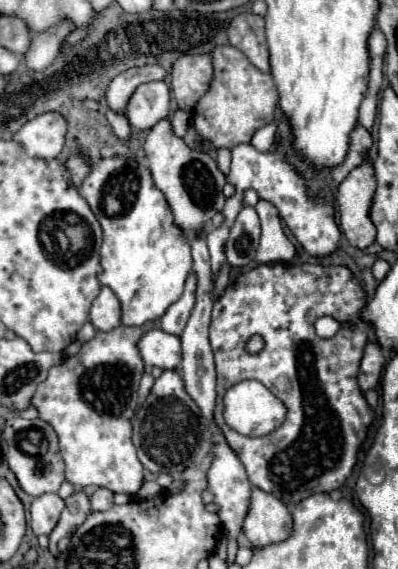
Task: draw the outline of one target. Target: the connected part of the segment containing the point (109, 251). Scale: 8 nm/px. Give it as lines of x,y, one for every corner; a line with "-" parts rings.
102,158
92,164
92,172
82,184
80,194
88,202
90,210
96,214
104,238
102,238
102,272
98,274
100,284
108,286
122,306
122,324
124,326
144,326
150,320
160,318
166,308
182,296
182,286
192,268
190,258
190,242
182,238
182,230
174,226
174,218
170,218
170,208
166,206
166,198
162,198
160,190
154,190
150,182
150,172
134,160
128,158

